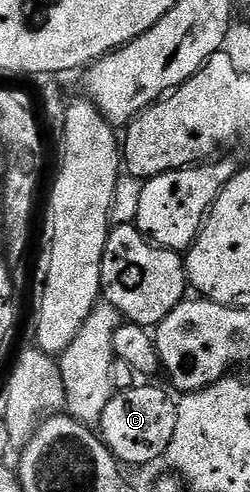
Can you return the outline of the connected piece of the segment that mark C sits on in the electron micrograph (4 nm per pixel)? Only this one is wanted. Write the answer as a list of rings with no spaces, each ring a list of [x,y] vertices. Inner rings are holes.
[[[135,386],[120,394],[119,391],[112,393],[99,418],[97,430],[116,462],[124,467],[147,466],[166,455],[173,440],[173,428],[177,428],[178,411],[176,399],[171,399],[161,387]]]

